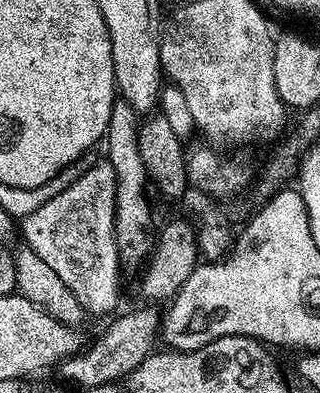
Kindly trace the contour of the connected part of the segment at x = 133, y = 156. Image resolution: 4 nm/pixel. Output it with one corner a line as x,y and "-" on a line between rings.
117,99
113,103
113,111
109,115
109,127
105,138
107,153
105,160
110,163
117,179
117,195
115,196
115,238
119,263
124,270
138,270
150,257
153,248
153,229
151,233
151,205
147,202
149,178
147,168
141,159
141,151
137,151
137,135
139,134
140,114
127,101

